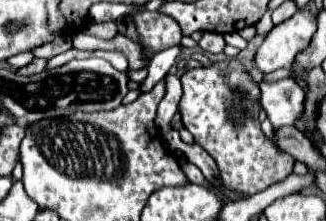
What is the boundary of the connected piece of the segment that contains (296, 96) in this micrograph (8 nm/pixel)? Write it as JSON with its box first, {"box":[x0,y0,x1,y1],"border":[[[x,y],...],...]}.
{"box":[260,78,304,128],"border":[[[284,78],[276,82],[262,80],[260,102],[274,128],[286,124],[294,126],[296,120],[302,116],[304,90],[298,86],[294,78]]]}

